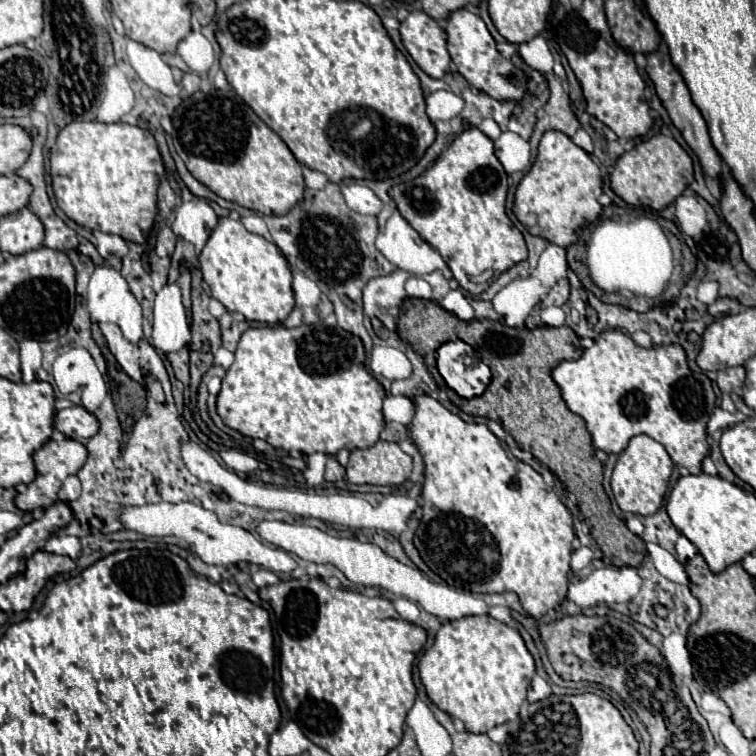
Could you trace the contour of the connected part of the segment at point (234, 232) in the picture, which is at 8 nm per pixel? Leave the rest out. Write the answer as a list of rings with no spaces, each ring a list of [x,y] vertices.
[[[219,219],[211,231],[207,245],[201,251],[201,273],[209,285],[211,295],[219,299],[229,311],[241,313],[247,321],[283,323],[295,307],[291,289],[291,269],[279,247],[261,235],[245,229],[239,219]]]

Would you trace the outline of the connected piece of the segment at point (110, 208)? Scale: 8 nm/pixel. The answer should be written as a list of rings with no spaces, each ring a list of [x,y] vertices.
[[[75,121],[61,129],[55,147],[51,151],[51,181],[59,207],[77,225],[91,231],[103,231],[119,235],[131,243],[145,243],[155,215],[157,215],[157,187],[165,165],[157,147],[155,137],[141,127],[129,123],[97,123],[97,121]]]

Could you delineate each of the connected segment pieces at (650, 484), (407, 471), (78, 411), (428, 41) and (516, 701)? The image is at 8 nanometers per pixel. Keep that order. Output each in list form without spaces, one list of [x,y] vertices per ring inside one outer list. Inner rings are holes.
[[[647,435],[633,437],[627,449],[619,455],[619,461],[611,477],[611,487],[619,509],[635,515],[657,513],[659,507],[663,505],[663,497],[667,493],[671,473],[673,473],[673,461],[661,443],[657,443]]]
[[[377,441],[369,449],[353,449],[345,469],[349,483],[401,485],[413,471],[413,459],[397,443]]]
[[[73,405],[69,409],[57,411],[55,415],[55,429],[65,433],[75,441],[85,441],[99,431],[99,421],[93,413],[89,413],[81,405]]]
[[[413,11],[401,23],[399,31],[405,49],[429,77],[441,79],[449,71],[451,57],[447,51],[447,35],[435,19],[423,11]]]
[[[469,615],[441,625],[435,635],[435,643],[419,659],[419,675],[429,699],[439,709],[449,713],[453,719],[461,719],[467,731],[487,733],[495,725],[517,719],[519,709],[527,699],[531,677],[535,675],[535,661],[515,627],[509,627],[489,615]]]

